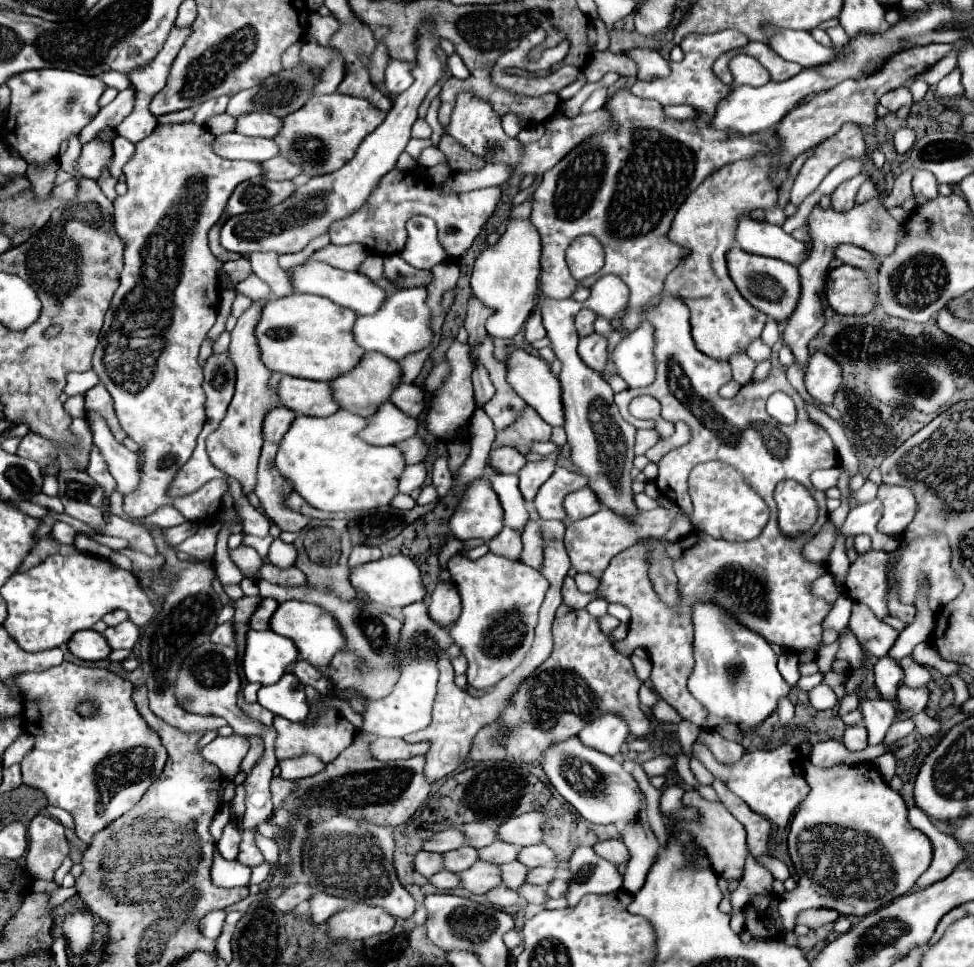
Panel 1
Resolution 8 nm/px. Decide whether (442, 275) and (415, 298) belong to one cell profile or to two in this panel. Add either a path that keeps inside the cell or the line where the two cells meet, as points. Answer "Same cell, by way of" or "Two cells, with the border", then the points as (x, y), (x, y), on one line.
Two cells, with the border (426, 285), (428, 292), (426, 305), (428, 305), (429, 310), (433, 313), (431, 317), (431, 327), (432, 331), (435, 332), (435, 338)

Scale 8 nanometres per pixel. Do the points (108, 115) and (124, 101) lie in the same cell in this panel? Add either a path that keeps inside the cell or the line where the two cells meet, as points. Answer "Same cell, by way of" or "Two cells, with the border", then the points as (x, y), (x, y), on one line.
Same cell, by way of (109, 113)

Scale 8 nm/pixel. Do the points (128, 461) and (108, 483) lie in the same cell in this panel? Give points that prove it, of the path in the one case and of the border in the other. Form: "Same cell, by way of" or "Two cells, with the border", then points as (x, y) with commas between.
Two cells, with the border (94, 445), (98, 446), (102, 457), (106, 460), (111, 476), (115, 479), (115, 493)

